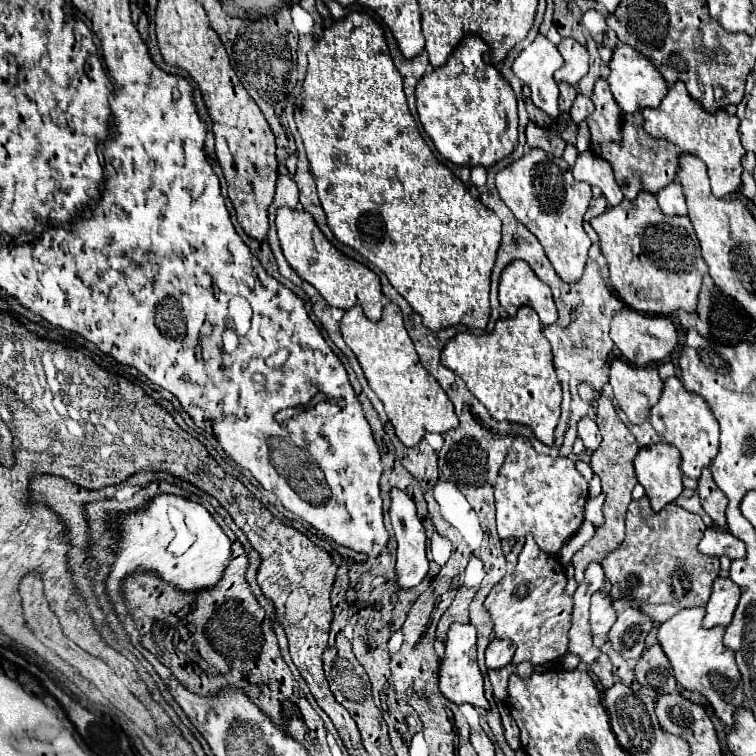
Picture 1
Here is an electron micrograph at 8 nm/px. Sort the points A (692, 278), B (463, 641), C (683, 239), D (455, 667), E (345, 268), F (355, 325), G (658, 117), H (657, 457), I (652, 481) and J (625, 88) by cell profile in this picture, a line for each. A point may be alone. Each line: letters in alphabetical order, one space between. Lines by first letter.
A C
B D
E
F
G
H I
J

